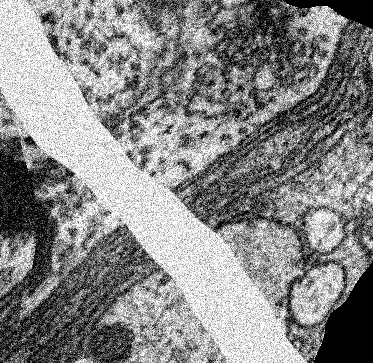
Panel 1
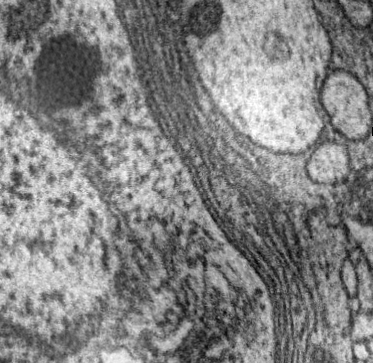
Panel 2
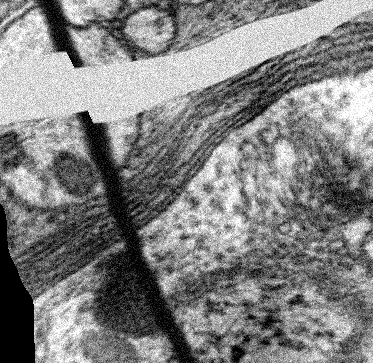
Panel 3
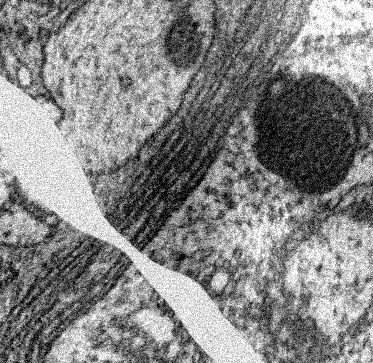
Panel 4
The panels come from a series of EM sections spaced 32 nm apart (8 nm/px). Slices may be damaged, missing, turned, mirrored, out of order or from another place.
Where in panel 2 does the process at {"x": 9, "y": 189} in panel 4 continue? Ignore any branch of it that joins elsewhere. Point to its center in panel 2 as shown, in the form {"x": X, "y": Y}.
{"x": 344, "y": 97}

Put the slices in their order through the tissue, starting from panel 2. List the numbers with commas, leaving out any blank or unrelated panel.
2, 1, 3, 4

